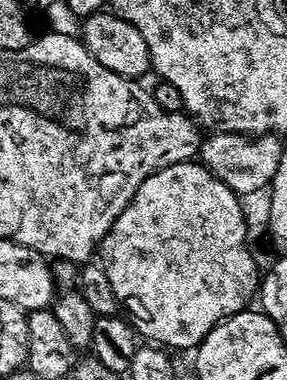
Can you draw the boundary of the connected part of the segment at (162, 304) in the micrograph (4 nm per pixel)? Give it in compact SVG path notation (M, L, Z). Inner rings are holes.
M184 161L183 163L175 163L171 167L163 167L159 171L155 171L155 175L143 179L143 183L139 187L139 191L135 191L131 203L127 203L127 207L119 215L119 219L115 219L115 223L107 231L107 235L100 243L99 264L105 270L107 279L111 283L111 291L115 291L118 302L123 306L123 309L126 309L124 312L131 318L133 328L137 330L138 334L146 342L156 343L158 346L164 347L169 351L174 351L173 349L196 350L203 338L218 323L236 313L246 312L248 305L245 304L252 297L254 300L258 296L259 269L257 273L257 261L253 258L252 251L245 246L245 236L248 235L249 229L245 226L245 213L241 210L241 201L242 198L238 194L232 193L204 165L194 163L193 161Z

